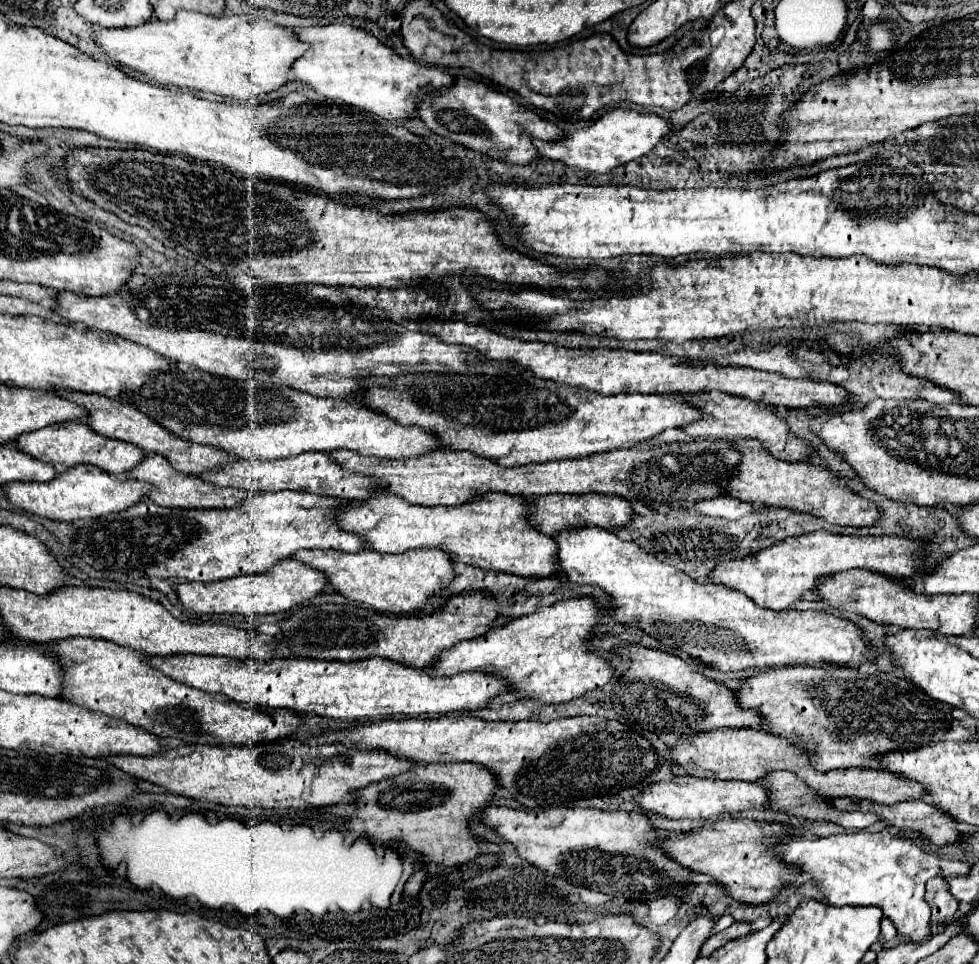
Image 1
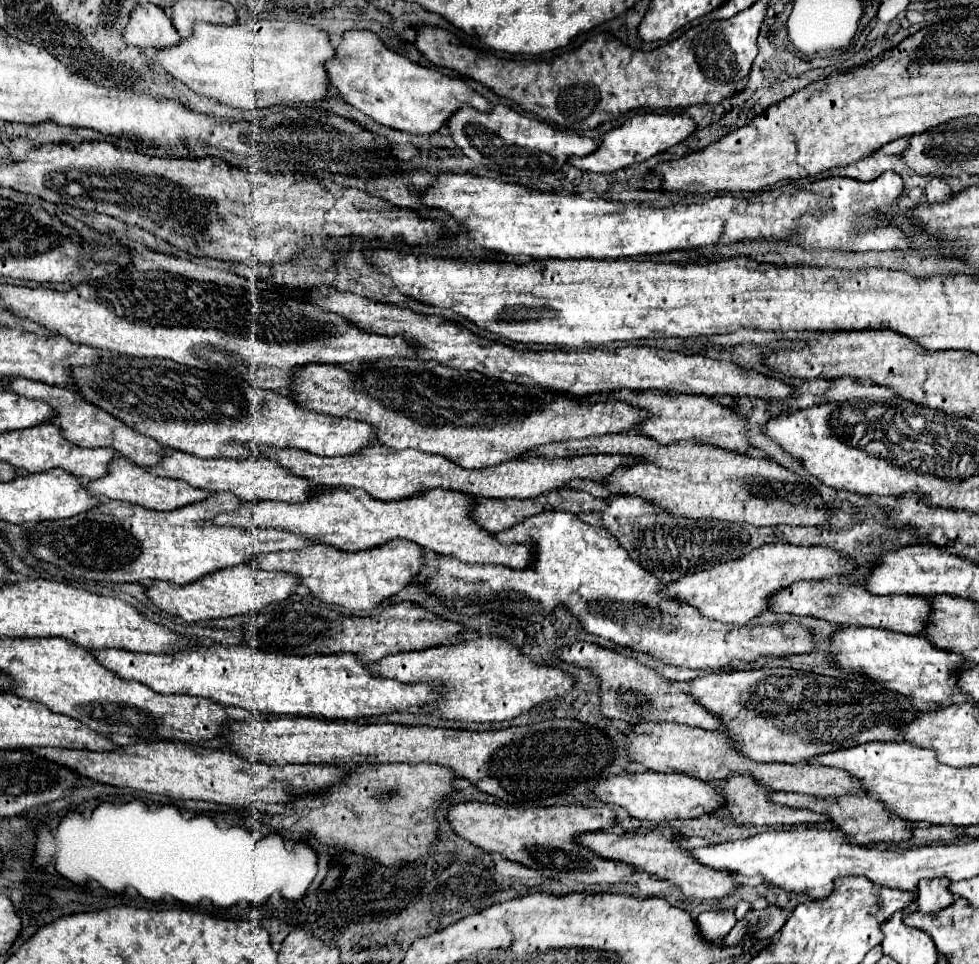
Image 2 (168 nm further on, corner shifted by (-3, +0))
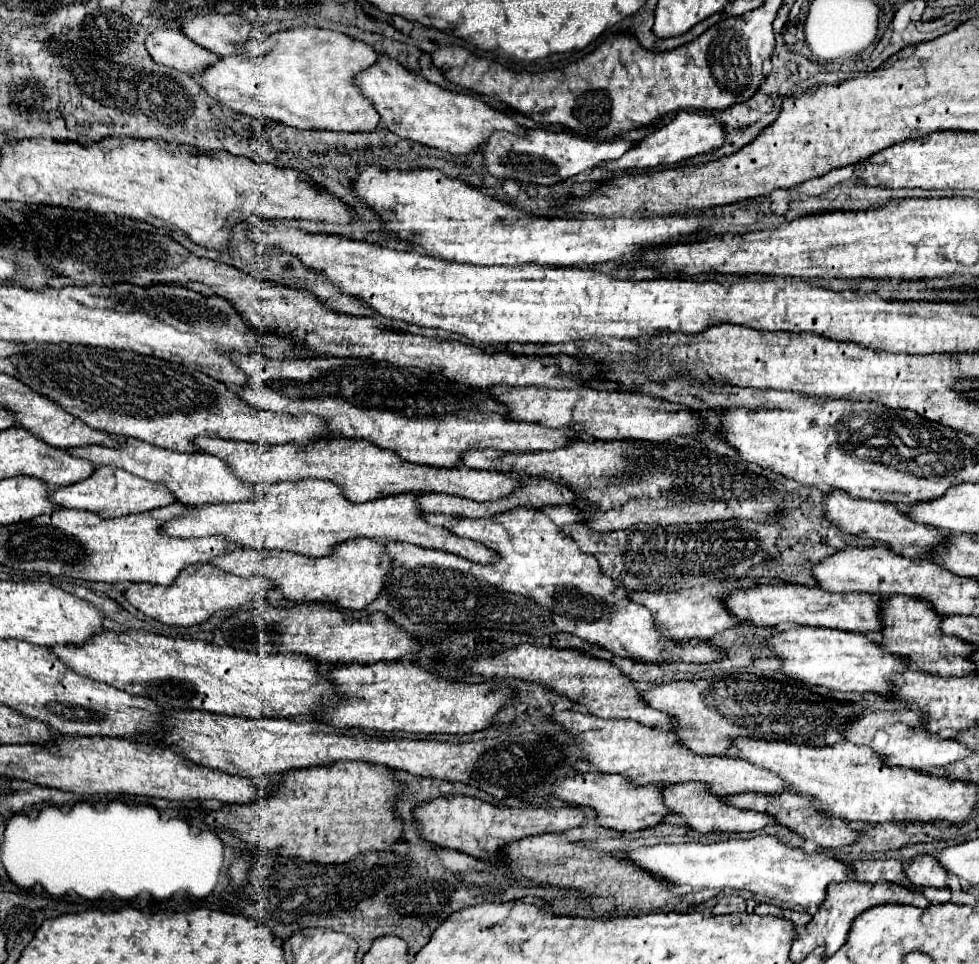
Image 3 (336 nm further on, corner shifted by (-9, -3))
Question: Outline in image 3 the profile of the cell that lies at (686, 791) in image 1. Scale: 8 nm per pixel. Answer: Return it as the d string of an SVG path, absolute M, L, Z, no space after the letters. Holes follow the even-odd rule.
M585 772L571 778L561 778L561 782L553 782L553 796L557 800L565 800L577 806L591 806L597 812L597 826L617 830L617 832L635 832L659 824L669 814L669 810L661 802L663 796L661 792L663 792L661 786L633 786L627 778L619 774L601 774L601 772Z

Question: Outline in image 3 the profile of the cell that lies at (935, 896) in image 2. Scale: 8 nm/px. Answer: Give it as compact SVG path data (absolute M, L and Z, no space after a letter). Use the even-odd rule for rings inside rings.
M917 854L911 858L911 862L905 866L905 876L913 886L933 886L933 888L945 888L947 872L945 868L929 854Z

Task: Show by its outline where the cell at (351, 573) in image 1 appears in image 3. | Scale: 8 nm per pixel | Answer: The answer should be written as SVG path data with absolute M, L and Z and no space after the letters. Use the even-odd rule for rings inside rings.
M359 538L353 542L341 542L337 550L329 556L309 558L293 552L277 550L255 550L255 548L237 548L223 558L215 558L213 566L235 576L263 576L273 580L273 586L283 592L285 600L291 602L315 602L315 604L335 604L337 608L365 608L371 604L385 582L385 572L391 570L391 560L385 554L385 546Z

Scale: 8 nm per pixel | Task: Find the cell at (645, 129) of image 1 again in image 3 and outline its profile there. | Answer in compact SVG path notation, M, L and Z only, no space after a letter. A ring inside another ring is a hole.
M679 112L673 122L667 126L651 132L645 140L641 140L633 150L623 154L619 160L611 160L601 164L601 168L607 170L633 170L633 168L655 168L655 166L667 166L677 164L685 158L693 158L699 154L709 154L717 148L721 148L725 142L725 122L711 114L695 114L695 112Z

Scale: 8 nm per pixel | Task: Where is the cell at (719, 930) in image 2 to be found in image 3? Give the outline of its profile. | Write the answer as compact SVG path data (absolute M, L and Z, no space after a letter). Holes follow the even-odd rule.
M723 896L713 906L713 914L731 914L731 912L745 912L745 900L741 896Z

